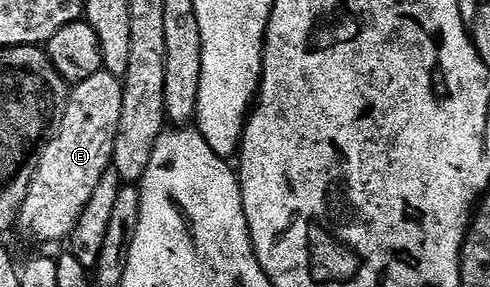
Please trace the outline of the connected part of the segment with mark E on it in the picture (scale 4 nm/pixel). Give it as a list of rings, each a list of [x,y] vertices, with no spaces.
[[[105,70],[92,74],[92,78],[84,78],[84,82],[69,89],[62,120],[52,139],[46,143],[38,169],[28,186],[28,198],[24,198],[22,209],[18,211],[17,227],[22,228],[24,235],[42,244],[54,244],[57,240],[65,241],[74,231],[80,214],[84,214],[84,206],[88,206],[88,198],[92,198],[92,190],[96,190],[96,182],[100,182],[106,169],[111,167],[116,130],[120,126],[120,106],[124,106],[121,79]]]

